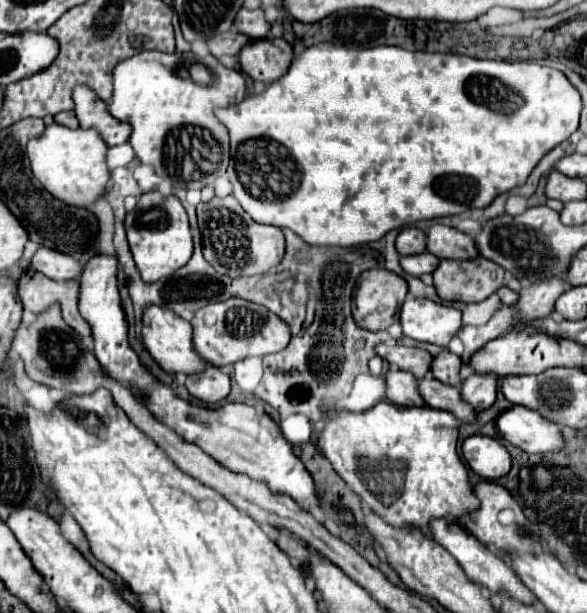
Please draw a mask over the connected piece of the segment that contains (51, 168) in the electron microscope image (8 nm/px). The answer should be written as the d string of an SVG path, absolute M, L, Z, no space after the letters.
M62 124L46 126L46 132L28 140L26 148L30 166L40 184L58 200L70 206L90 206L104 192L110 172L106 166L106 144L96 130L66 128Z

